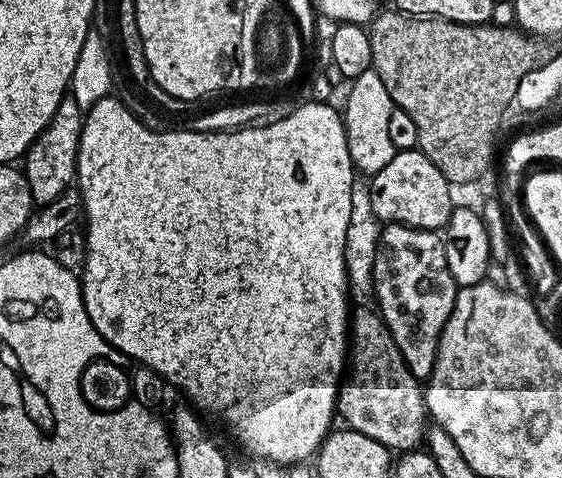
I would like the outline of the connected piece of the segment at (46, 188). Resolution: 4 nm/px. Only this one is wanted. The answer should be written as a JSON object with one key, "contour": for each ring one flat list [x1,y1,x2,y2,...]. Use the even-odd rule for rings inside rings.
{"contour":[[69,94,63,96,48,126,40,130,38,137,27,148,20,168,26,173,28,190,32,194,35,205,45,206,48,202,53,202,55,198,60,198,60,194,64,194,64,190,68,190,75,183,83,119,84,109,76,103,74,97]]}

